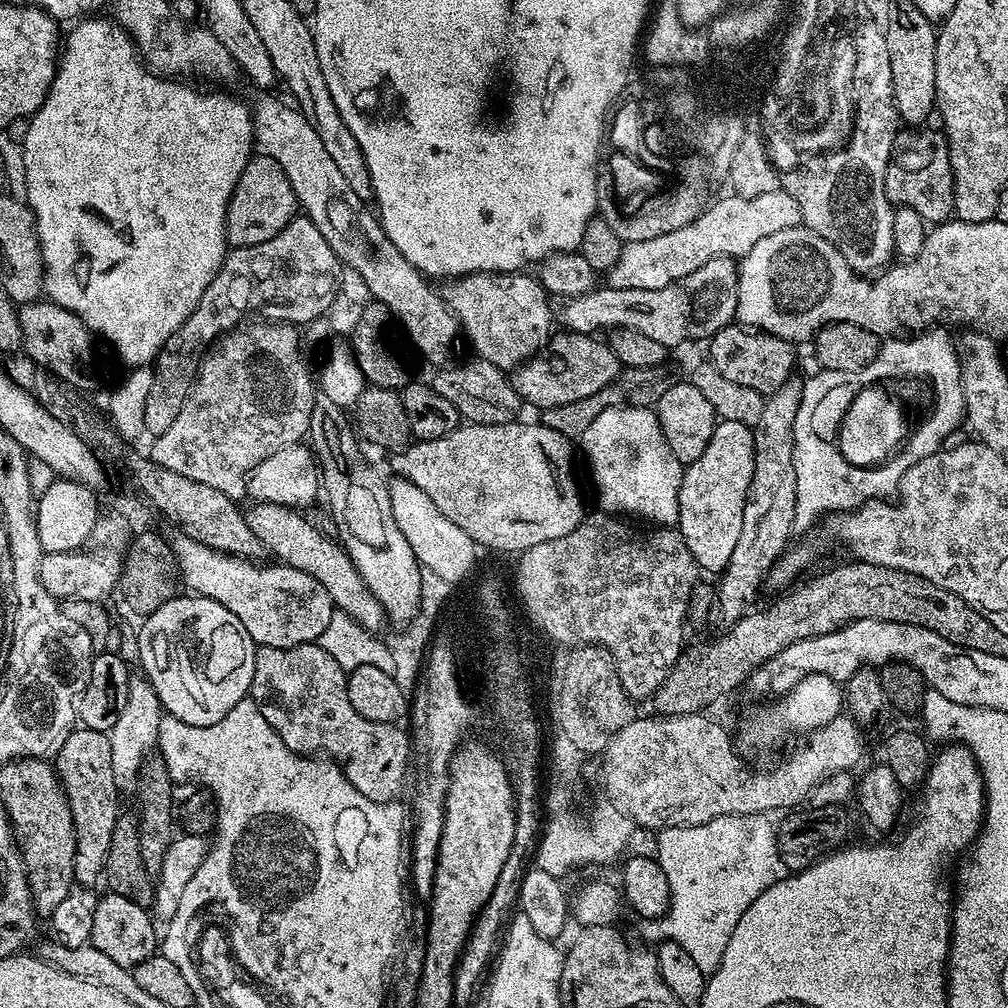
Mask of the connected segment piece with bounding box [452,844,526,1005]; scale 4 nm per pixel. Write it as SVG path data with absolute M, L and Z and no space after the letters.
M515 844L512 849L516 851L516 856L510 856L512 860L506 858L506 866L502 866L502 874L494 886L494 894L490 894L490 898L484 903L484 909L481 910L472 926L468 943L465 944L464 951L460 953L460 963L456 966L456 978L452 981L452 999L457 1005L471 1002L472 995L475 994L476 987L480 984L480 975L483 974L484 967L486 967L485 972L489 967L488 955L491 954L492 947L494 947L494 952L498 941L501 939L502 929L509 923L510 917L517 907L520 898L520 884L524 880L526 866L520 862L520 852L524 852L524 848L519 848Z

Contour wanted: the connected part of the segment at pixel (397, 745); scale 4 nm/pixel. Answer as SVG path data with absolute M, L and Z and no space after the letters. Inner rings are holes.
M319 642L290 646L289 648L257 647L252 679L251 699L261 705L277 704L288 716L271 717L272 728L280 735L282 742L291 752L301 754L323 754L344 770L344 777L362 794L380 804L397 799L404 788L404 775L410 772L410 757L413 755L413 741L396 724L370 722L362 718L348 697L348 672L344 671L322 648Z

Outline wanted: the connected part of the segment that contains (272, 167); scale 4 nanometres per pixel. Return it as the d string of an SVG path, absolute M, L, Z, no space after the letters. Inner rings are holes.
M254 154L246 162L242 174L236 183L232 200L228 203L226 214L226 234L232 248L258 246L274 238L297 215L296 195L290 186L290 178L274 162L274 158L263 154Z

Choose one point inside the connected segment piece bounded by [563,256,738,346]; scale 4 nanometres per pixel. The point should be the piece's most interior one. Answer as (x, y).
(694, 308)

